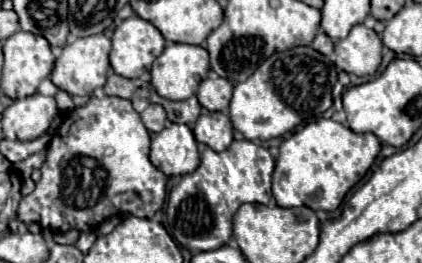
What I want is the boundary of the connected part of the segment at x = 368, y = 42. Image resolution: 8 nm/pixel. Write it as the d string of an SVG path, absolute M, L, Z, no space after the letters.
M355 25L351 33L335 43L335 65L353 75L373 75L381 63L383 43L373 29Z

